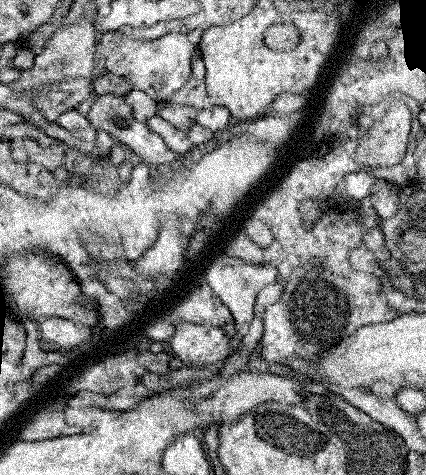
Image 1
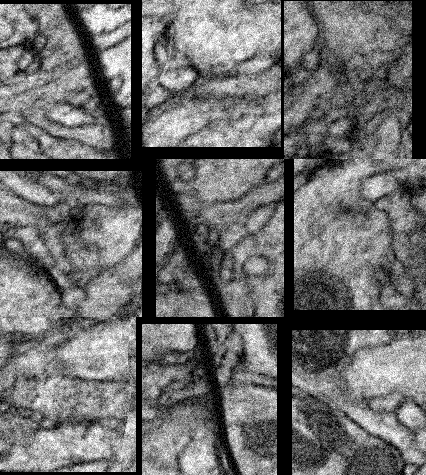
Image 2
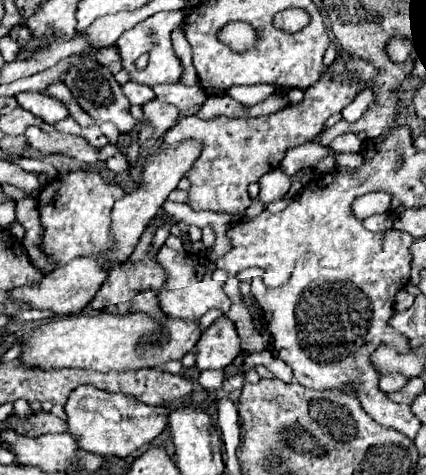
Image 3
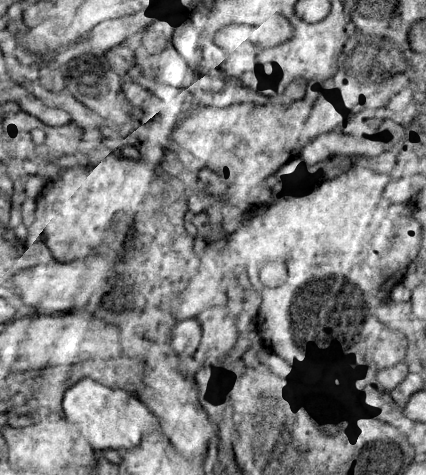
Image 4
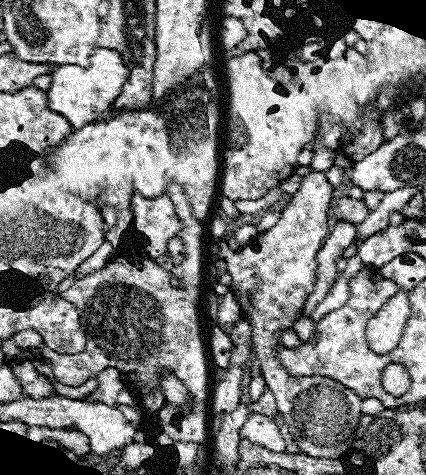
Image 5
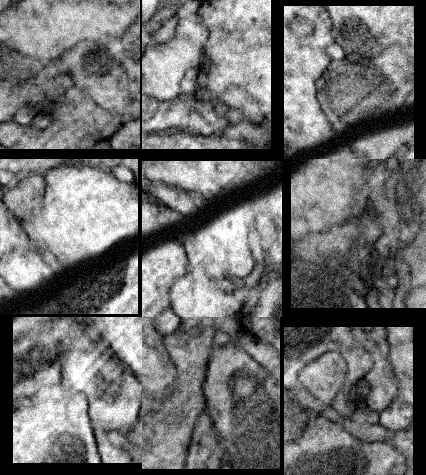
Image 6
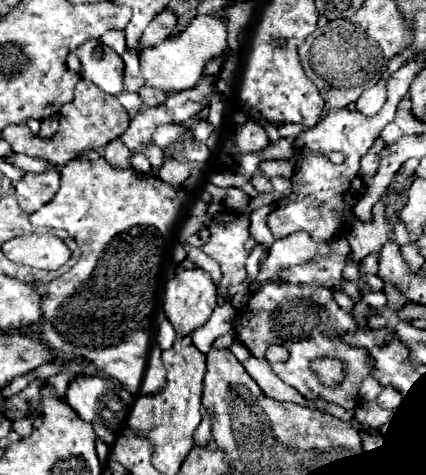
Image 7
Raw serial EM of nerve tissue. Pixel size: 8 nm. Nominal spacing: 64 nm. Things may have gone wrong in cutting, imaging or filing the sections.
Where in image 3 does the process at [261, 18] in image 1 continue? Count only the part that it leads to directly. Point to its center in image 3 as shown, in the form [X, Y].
[294, 60]

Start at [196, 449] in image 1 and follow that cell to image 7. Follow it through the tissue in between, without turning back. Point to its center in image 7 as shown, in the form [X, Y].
[134, 303]

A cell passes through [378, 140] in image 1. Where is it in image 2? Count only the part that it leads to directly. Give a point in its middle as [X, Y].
[388, 143]

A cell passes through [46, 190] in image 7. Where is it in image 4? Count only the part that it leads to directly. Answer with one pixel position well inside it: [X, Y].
[31, 205]

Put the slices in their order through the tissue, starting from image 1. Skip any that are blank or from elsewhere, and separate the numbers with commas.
1, 2, 3, 4, 5, 6, 7

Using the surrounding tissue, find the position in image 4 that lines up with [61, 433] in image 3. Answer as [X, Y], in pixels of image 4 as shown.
[57, 429]

